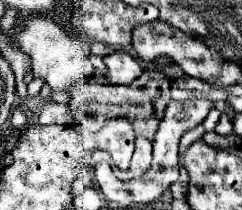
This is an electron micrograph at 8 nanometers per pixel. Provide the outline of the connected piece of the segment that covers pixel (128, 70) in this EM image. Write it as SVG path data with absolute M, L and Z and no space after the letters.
M123 51L107 55L103 61L107 65L105 79L109 85L131 85L143 73L139 61Z

